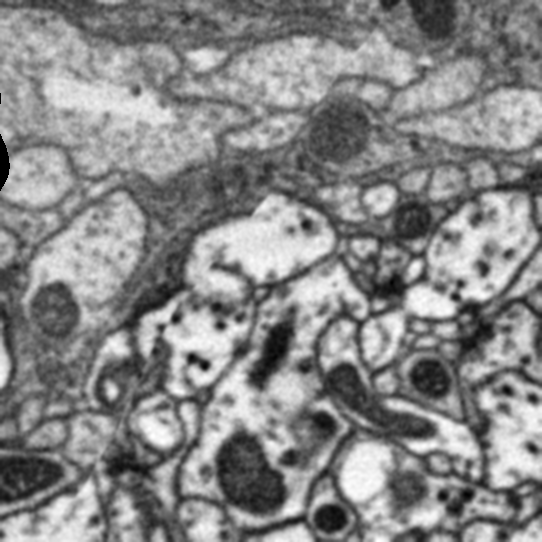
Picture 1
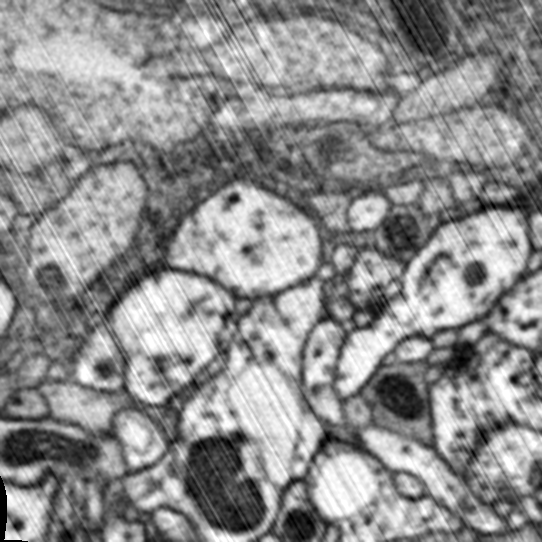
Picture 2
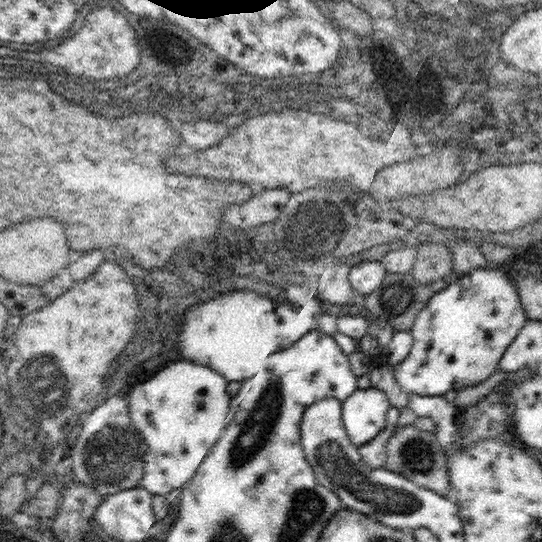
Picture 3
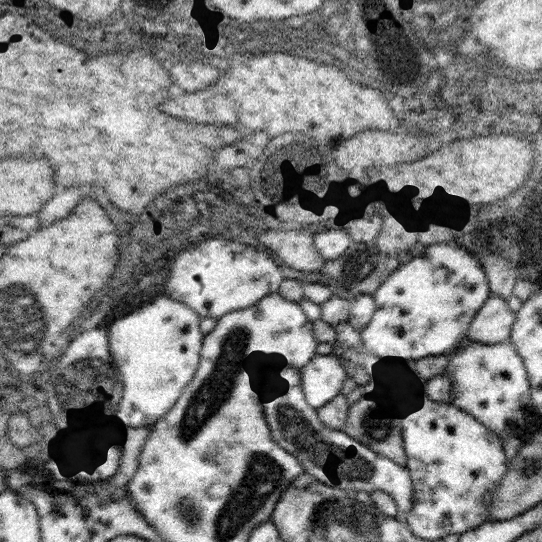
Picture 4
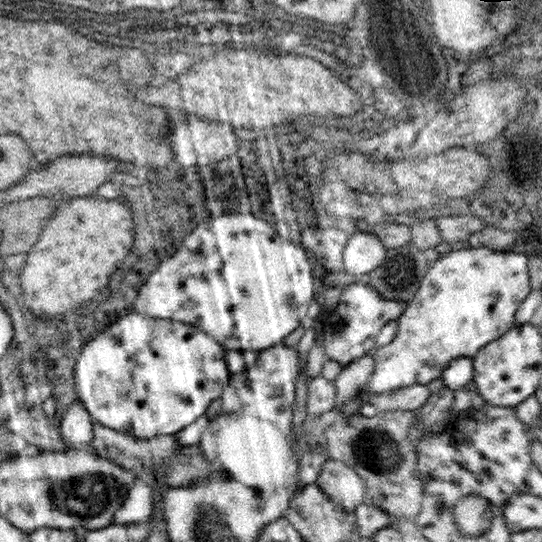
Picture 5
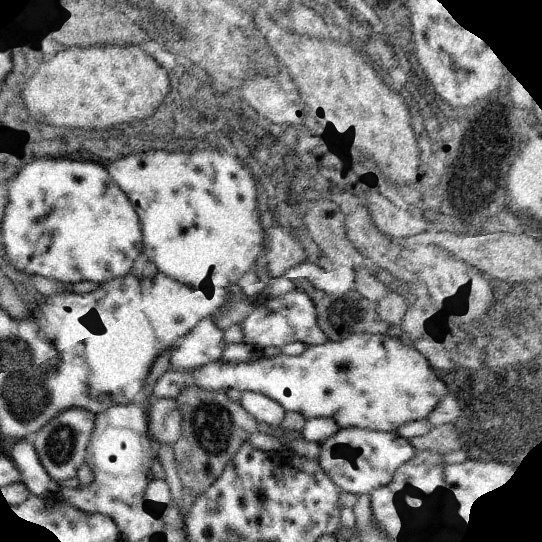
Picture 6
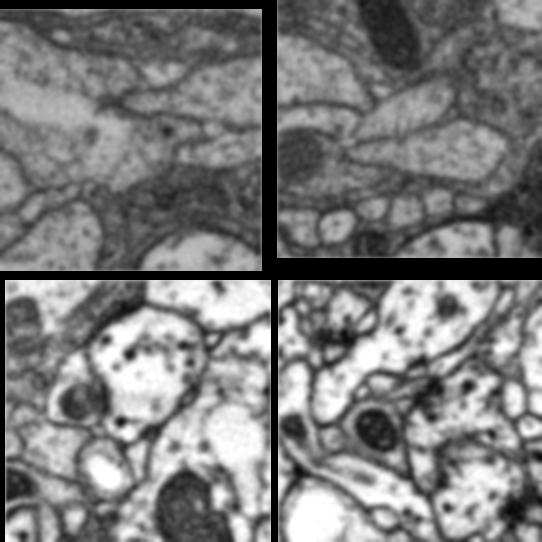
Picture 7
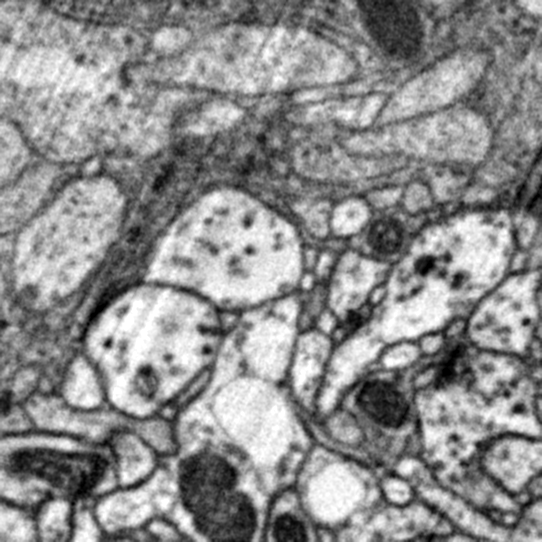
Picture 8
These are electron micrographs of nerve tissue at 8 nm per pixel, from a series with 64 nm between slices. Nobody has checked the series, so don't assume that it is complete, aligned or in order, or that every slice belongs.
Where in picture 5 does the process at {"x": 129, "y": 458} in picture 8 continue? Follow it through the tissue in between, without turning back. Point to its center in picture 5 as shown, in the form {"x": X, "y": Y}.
{"x": 138, "y": 509}

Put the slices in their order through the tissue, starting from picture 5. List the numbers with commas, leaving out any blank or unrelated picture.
5, 6, 8, 2, 7, 1, 3, 4

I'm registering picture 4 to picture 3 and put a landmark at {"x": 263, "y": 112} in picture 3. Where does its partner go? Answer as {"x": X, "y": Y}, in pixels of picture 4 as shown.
{"x": 248, "y": 53}

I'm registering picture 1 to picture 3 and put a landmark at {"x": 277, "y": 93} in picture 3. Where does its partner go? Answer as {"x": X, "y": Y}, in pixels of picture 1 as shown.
{"x": 287, "y": 20}

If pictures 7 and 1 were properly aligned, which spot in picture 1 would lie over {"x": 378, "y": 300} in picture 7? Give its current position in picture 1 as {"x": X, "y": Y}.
{"x": 422, "y": 247}

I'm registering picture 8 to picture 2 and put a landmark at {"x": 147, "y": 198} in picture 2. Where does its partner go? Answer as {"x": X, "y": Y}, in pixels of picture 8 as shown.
{"x": 129, "y": 212}

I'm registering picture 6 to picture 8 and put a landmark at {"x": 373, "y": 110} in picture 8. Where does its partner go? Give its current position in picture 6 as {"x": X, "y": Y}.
{"x": 397, "y": 228}

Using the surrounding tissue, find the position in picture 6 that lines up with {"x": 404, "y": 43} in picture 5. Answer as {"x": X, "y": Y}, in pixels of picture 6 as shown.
{"x": 482, "y": 157}

